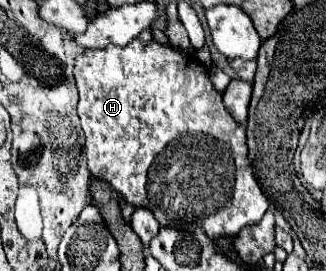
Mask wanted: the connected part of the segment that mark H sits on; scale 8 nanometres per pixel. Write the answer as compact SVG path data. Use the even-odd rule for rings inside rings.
M133 40L131 44L127 44L125 48L121 46L107 46L103 50L85 50L83 54L77 56L75 60L75 80L77 80L77 90L79 90L79 104L77 104L77 112L81 118L81 128L85 132L87 144L85 144L85 152L87 152L87 162L89 162L89 170L95 178L109 182L123 198L127 204L131 204L133 208L147 208L151 210L151 214L155 216L155 220L161 226L171 226L171 228L179 228L183 224L199 224L203 228L203 232L207 234L207 238L211 240L219 240L219 238L235 238L243 228L257 224L263 214L269 210L269 200L263 194L263 190L259 188L255 176L253 176L253 168L247 160L247 144L245 144L245 126L237 124L233 120L233 116L225 110L221 94L213 88L207 68L199 62L193 60L193 56L185 56L175 48L169 46L161 46L155 40L151 44L143 44L141 40Z

